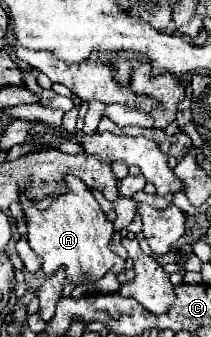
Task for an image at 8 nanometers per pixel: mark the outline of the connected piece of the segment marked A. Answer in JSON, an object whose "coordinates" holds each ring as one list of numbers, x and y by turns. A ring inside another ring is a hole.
{"coordinates":[[68,175,64,177,66,193,58,195,56,201,40,211,36,209,36,201,30,199,26,193,22,193,20,203,24,207,26,215,26,227,28,227,28,243,30,247,40,255,42,270,46,275,52,275,60,267,66,267,66,281,80,285,84,281,84,275,90,281,96,281,106,275,106,271,124,271,124,261,108,247,114,229,112,223,104,217,98,201,92,197,92,193,78,181,78,177]]}

